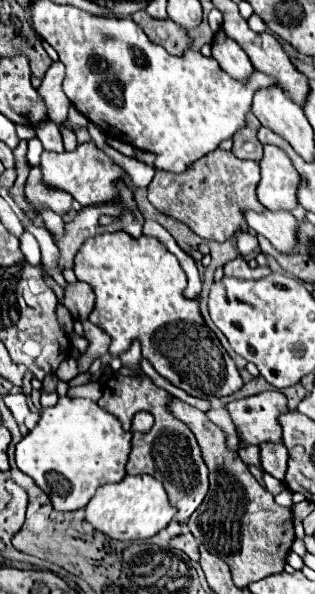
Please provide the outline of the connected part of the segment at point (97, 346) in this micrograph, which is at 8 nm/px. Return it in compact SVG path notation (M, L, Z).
M82 322L82 324L84 324L84 336L88 338L90 346L88 346L86 354L82 354L82 358L78 360L78 366L80 366L80 370L82 370L82 372L86 372L86 370L88 370L88 366L90 366L90 362L92 362L94 358L98 358L100 354L108 352L110 336L108 336L104 330L100 330L98 326L90 324L90 322Z

